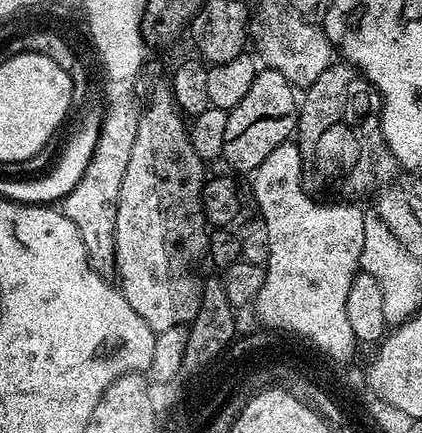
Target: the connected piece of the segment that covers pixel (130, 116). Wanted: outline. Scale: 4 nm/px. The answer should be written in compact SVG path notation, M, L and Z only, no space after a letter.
M116 99L106 109L92 161L72 192L61 200L61 211L65 218L69 218L69 222L81 230L81 242L85 242L91 267L102 274L110 273L115 266L115 223L117 202L121 198L121 178L125 178L129 154L133 154L133 138L137 138L140 109L134 108L131 103L130 99Z

